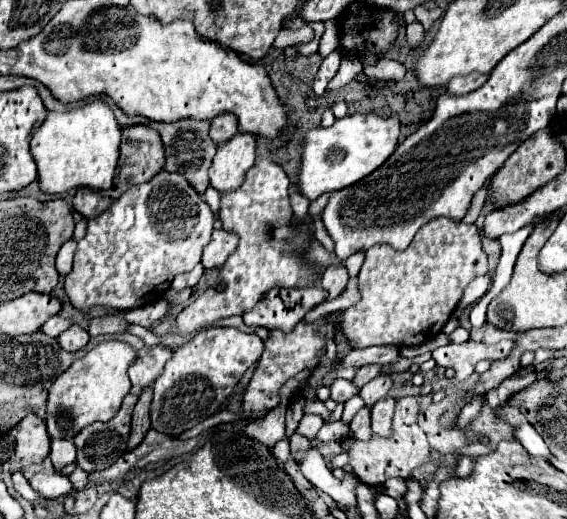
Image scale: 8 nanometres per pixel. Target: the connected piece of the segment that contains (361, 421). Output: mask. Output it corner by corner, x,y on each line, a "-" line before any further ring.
363,406
357,414
355,414
355,418
353,418
353,422
351,422
351,436
353,438
357,438
357,440
367,440
373,432
371,432
371,422
369,422
369,408
367,406

